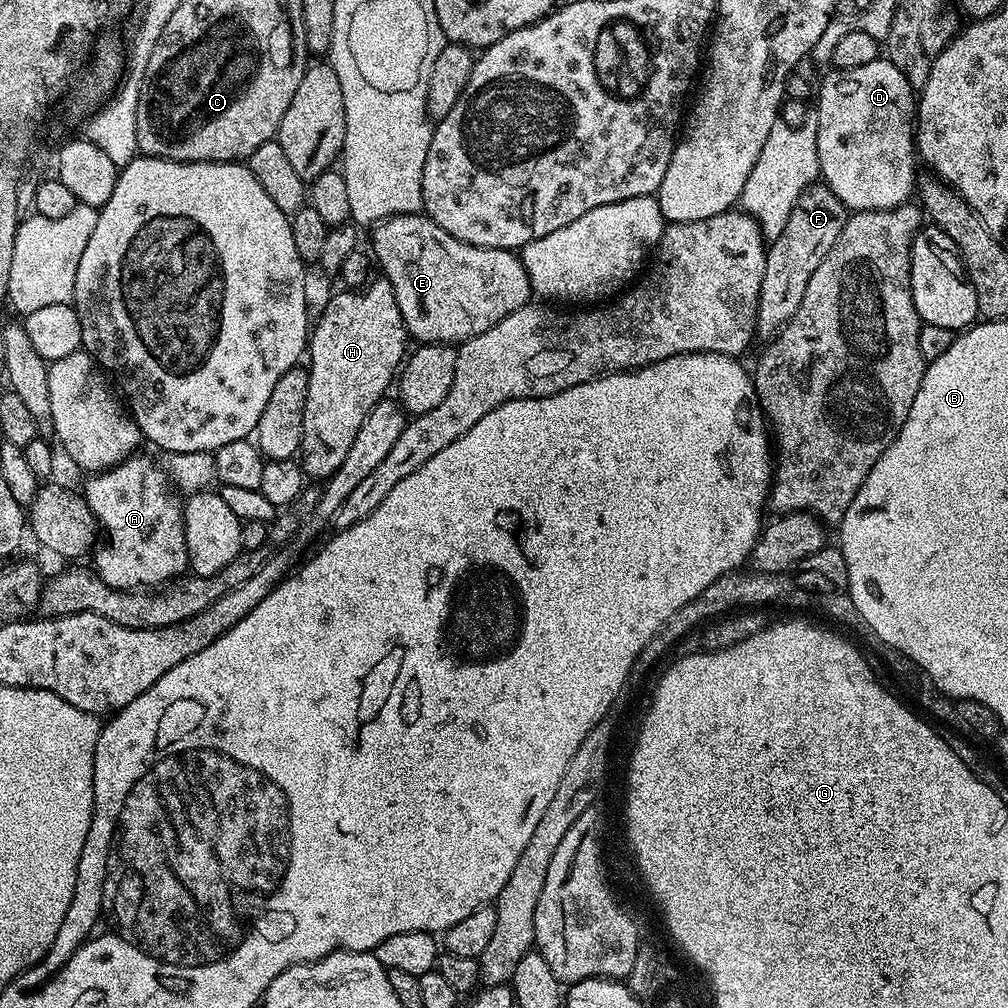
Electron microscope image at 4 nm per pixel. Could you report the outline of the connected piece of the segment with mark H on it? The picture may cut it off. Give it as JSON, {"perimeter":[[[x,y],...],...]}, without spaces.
{"perimeter":[[[376,279],[359,290],[340,290],[337,296],[329,298],[328,305],[320,312],[320,317],[317,320],[315,317],[314,327],[310,332],[312,364],[307,365],[308,393],[302,418],[302,442],[298,453],[303,470],[309,477],[327,478],[334,474],[334,470],[338,470],[338,466],[342,466],[346,459],[346,450],[350,450],[358,430],[362,430],[362,422],[368,416],[369,410],[379,400],[385,399],[387,392],[384,391],[391,384],[393,387],[394,377],[405,359],[404,347],[410,344],[410,337],[398,310],[394,290],[388,280]]]}

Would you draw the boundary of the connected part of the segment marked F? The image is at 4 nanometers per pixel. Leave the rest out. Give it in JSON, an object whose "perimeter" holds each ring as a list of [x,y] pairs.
{"perimeter":[[[823,182],[810,185],[798,198],[794,210],[790,210],[786,226],[782,226],[782,234],[775,236],[766,248],[766,270],[762,270],[762,290],[758,294],[756,311],[757,337],[775,337],[790,318],[794,318],[798,306],[802,306],[802,298],[814,270],[818,270],[818,266],[822,266],[822,258],[830,254],[849,215],[849,209]]]}

